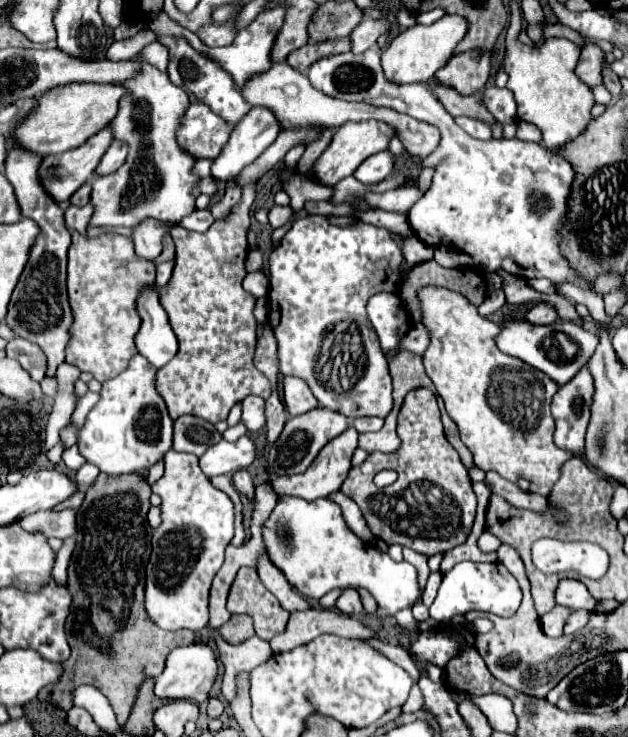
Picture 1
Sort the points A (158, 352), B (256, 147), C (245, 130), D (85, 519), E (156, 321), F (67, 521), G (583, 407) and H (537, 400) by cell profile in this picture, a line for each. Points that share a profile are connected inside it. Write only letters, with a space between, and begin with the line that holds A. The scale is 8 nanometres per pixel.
A E
B C
D
F
G
H

